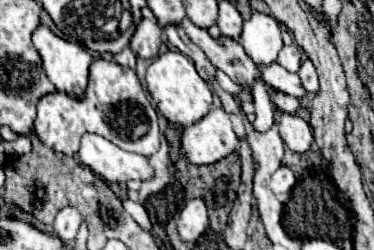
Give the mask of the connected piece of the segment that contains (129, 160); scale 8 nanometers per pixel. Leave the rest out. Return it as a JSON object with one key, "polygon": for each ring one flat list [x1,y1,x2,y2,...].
{"polygon":[[84,134,80,140,78,158,96,176,106,182,128,182,128,180,148,180,152,178,152,168,146,156,120,150,110,140,98,134]]}

